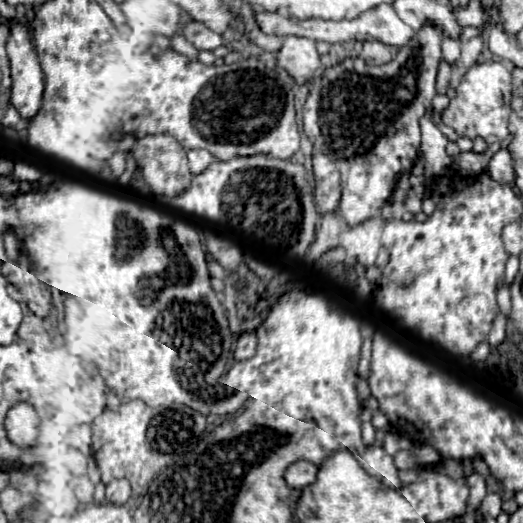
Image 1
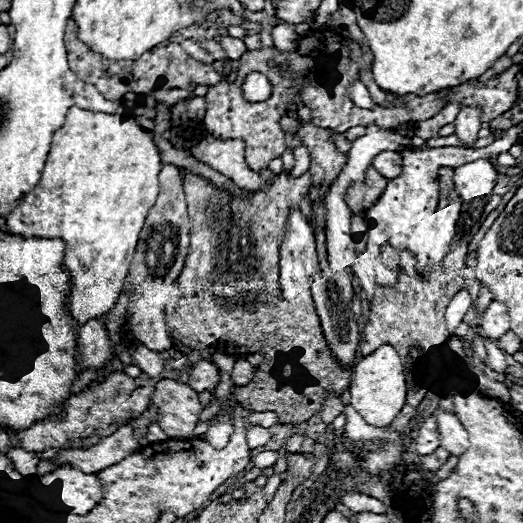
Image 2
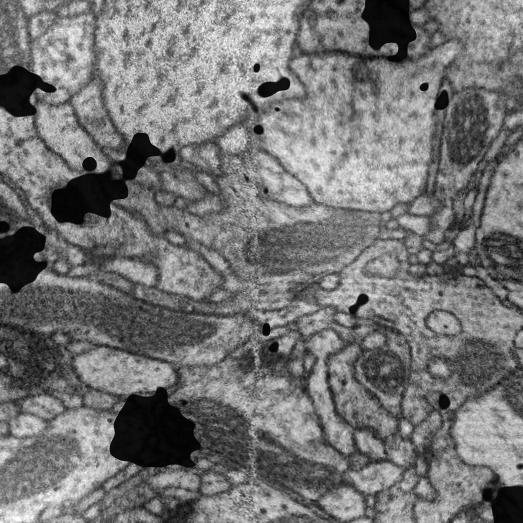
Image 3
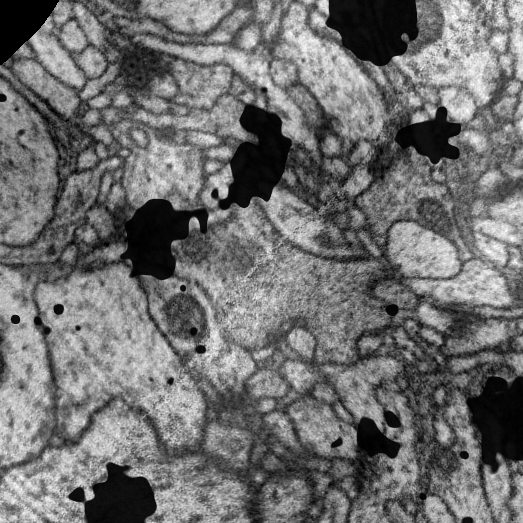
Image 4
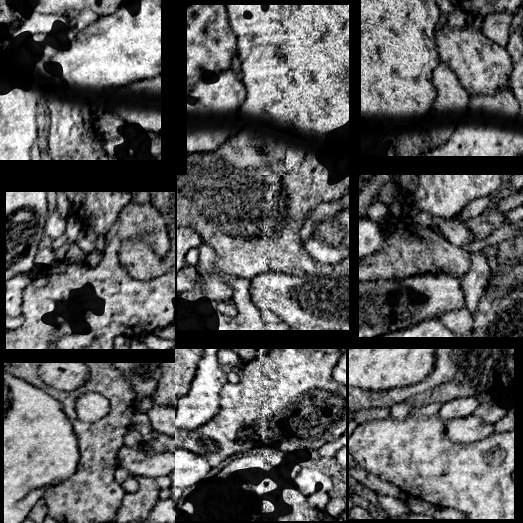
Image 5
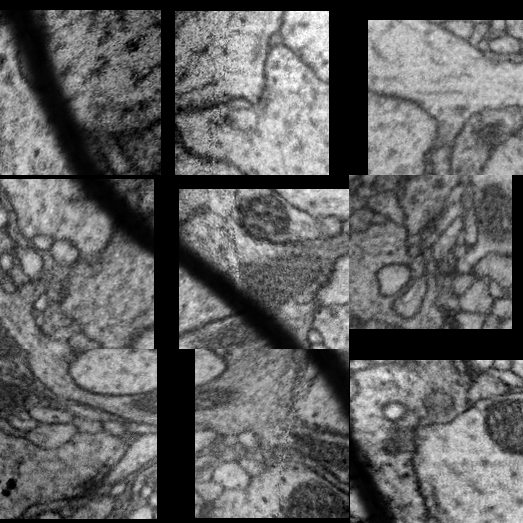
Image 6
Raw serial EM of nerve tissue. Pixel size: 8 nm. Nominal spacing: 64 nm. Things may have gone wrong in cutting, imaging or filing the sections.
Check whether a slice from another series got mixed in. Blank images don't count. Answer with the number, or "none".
1

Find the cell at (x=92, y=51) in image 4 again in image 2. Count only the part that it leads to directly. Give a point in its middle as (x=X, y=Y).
(x=300, y=1)

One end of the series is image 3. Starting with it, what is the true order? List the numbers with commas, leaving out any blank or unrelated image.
3, 5, 6, 2, 4

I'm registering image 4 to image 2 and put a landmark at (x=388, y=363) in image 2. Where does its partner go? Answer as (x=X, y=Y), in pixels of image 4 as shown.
(x=407, y=232)

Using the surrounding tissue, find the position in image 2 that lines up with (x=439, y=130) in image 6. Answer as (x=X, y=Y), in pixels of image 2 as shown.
(x=85, y=101)

